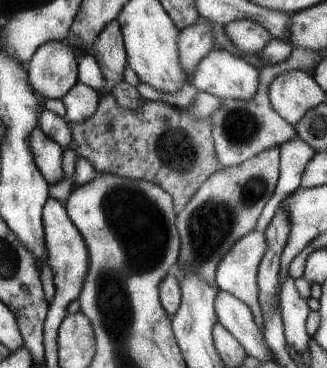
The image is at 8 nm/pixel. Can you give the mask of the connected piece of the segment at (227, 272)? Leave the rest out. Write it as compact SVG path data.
M252 230L245 236L242 236L233 246L224 254L224 258L218 262L216 266L216 272L214 272L214 280L219 290L232 294L235 298L238 298L241 302L244 302L248 306L254 324L260 332L264 330L264 319L262 318L262 311L260 310L260 304L258 304L258 284L256 284L256 274L258 264L264 256L264 250L266 250L266 240L264 240L264 232L256 232Z

